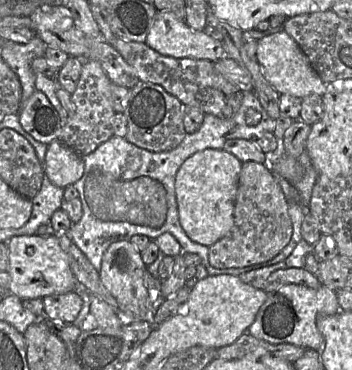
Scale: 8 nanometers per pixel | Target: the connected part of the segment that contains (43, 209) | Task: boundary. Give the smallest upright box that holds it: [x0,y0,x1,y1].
[16,174,64,235]

